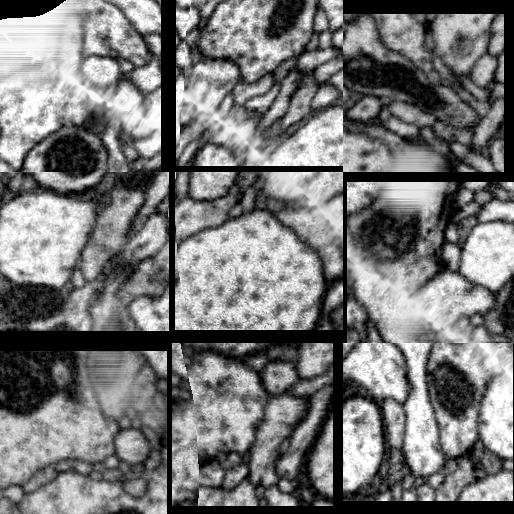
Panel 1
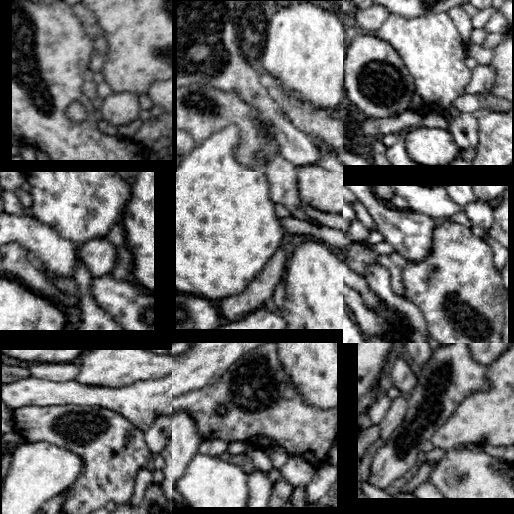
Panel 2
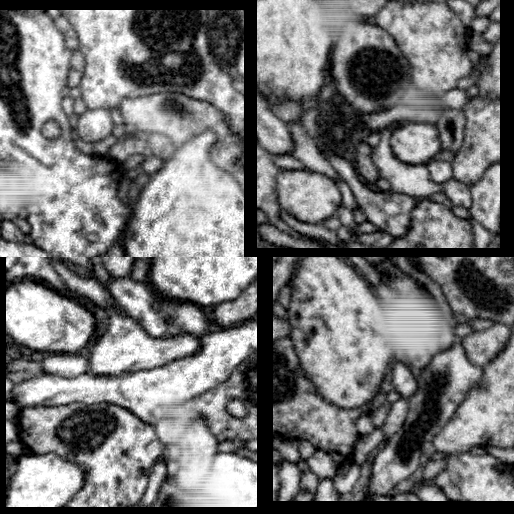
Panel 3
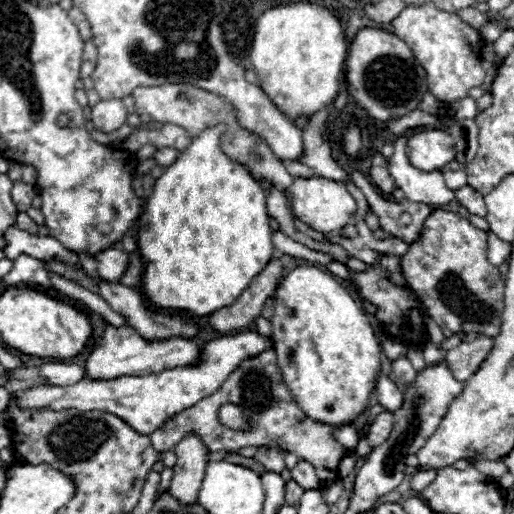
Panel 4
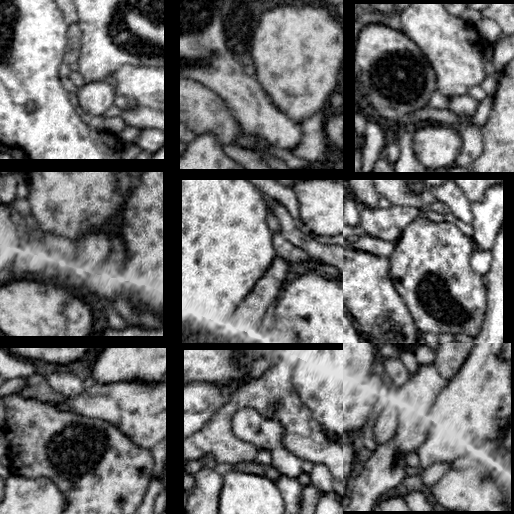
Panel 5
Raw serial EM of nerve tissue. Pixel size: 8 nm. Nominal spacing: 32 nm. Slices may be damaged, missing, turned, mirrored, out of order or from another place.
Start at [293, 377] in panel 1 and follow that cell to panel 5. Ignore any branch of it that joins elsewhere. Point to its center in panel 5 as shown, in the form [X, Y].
[94, 250]

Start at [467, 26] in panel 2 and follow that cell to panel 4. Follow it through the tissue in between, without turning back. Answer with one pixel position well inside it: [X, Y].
[476, 18]

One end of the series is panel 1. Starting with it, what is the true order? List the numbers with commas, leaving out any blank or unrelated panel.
1, 2, 3, 4, 5

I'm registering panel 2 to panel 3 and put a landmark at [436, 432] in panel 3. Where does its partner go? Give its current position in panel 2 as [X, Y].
[434, 429]

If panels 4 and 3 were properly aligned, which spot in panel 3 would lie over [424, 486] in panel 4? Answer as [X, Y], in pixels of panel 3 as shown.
[439, 473]

